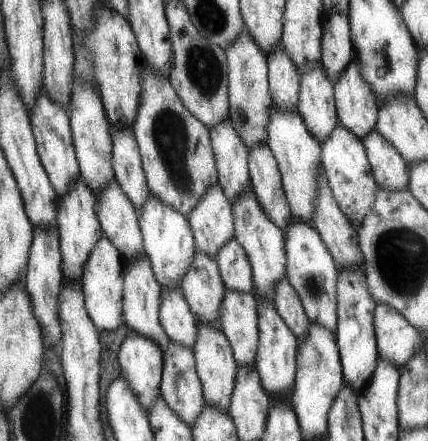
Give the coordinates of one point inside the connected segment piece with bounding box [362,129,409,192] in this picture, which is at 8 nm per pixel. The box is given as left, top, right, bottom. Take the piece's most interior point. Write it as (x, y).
(389, 170)

